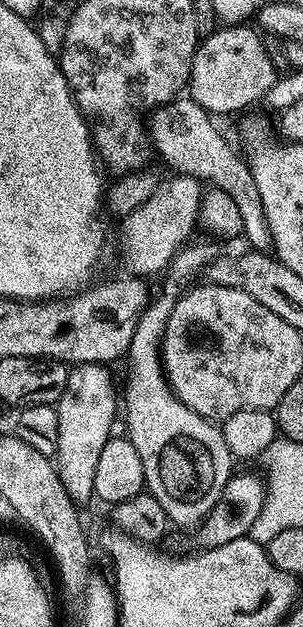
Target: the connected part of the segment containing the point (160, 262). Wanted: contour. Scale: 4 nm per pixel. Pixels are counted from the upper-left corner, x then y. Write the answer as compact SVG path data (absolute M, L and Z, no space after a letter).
M180 174L170 177L172 178L166 181L161 180L154 193L119 224L124 259L133 276L149 277L148 275L161 274L173 256L187 244L187 238L193 229L197 228L204 192L201 182Z

